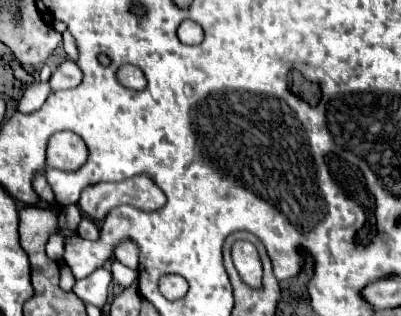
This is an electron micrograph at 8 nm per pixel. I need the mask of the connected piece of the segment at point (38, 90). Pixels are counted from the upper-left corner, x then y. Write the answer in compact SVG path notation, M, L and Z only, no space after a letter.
M42 81L32 83L32 85L28 85L24 89L20 101L16 103L16 109L20 113L34 113L34 111L38 111L44 105L48 95L50 95L50 85L48 83L42 83Z

